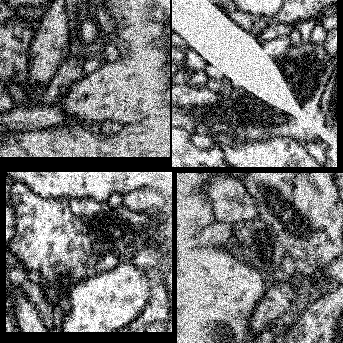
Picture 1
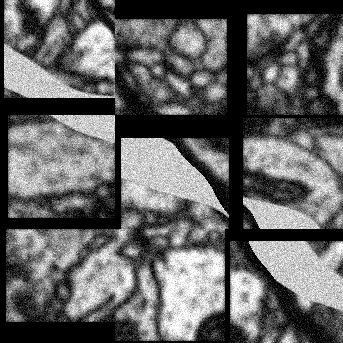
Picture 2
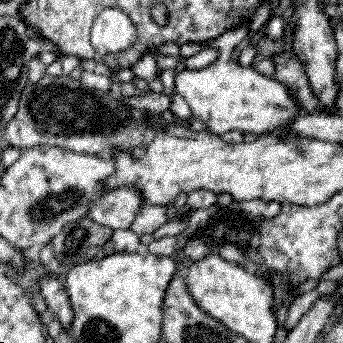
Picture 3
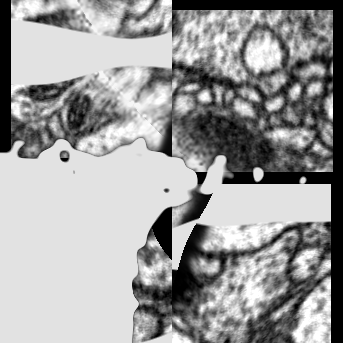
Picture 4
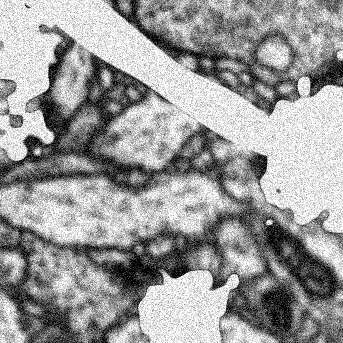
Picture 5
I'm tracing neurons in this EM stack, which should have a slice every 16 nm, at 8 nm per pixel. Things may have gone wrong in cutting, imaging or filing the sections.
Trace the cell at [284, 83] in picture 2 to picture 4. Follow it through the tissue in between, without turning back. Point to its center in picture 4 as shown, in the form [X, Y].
[183, 105]

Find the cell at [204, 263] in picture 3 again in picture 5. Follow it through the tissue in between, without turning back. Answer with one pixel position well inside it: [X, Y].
[140, 342]

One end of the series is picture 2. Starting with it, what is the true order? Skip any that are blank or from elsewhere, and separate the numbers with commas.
2, 5, 4, 1, 3

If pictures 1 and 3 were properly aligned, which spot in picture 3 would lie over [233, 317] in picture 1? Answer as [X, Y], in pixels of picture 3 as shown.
[84, 312]

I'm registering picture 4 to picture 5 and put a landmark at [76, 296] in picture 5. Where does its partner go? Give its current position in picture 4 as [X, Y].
[241, 311]

